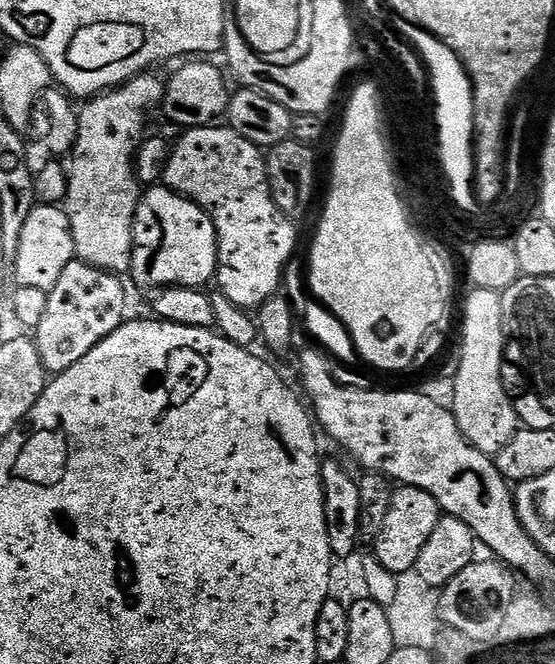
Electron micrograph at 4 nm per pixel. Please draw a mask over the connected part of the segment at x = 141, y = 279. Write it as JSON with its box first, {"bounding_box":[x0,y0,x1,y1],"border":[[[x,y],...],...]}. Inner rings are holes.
{"bounding_box":[130,186,220,290],"border":[[[152,186],[141,195],[140,204],[136,207],[136,217],[134,218],[134,226],[132,227],[132,266],[130,269],[130,277],[140,288],[150,288],[149,290],[157,290],[170,287],[186,287],[194,289],[203,289],[206,285],[212,284],[216,278],[216,268],[220,265],[220,247],[218,246],[218,238],[216,237],[216,227],[214,222],[209,218],[208,213],[203,208],[199,208],[193,200],[188,200],[184,196],[178,195],[174,190],[163,186]]]}

